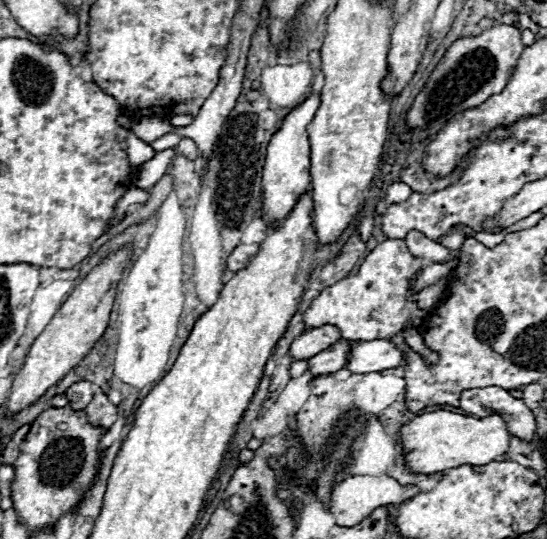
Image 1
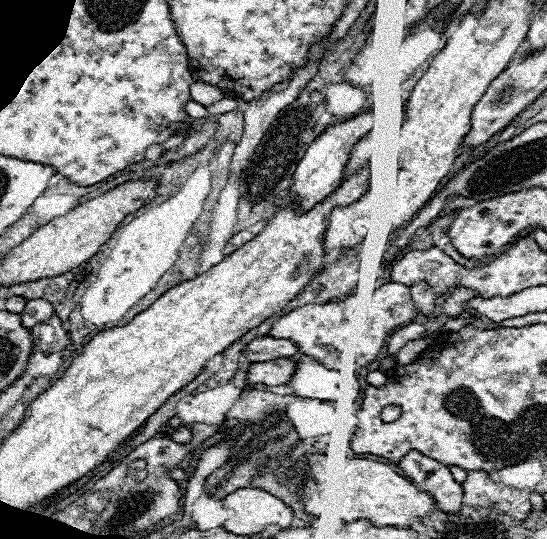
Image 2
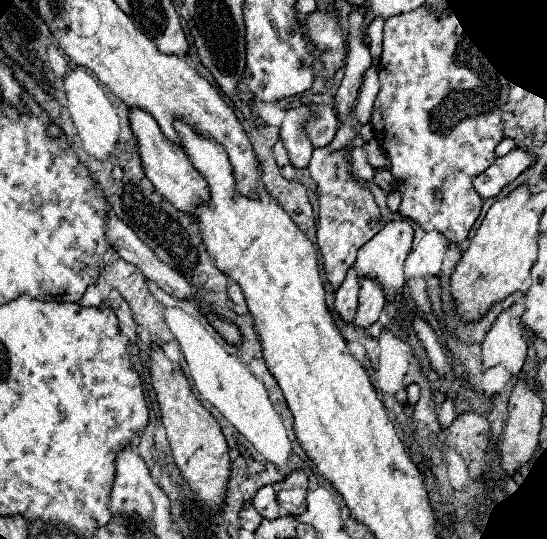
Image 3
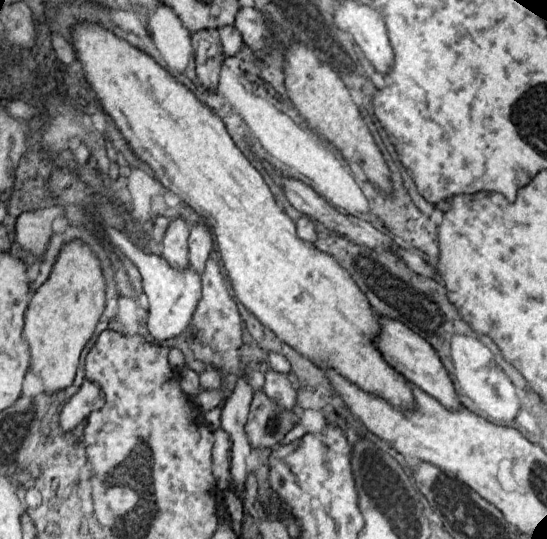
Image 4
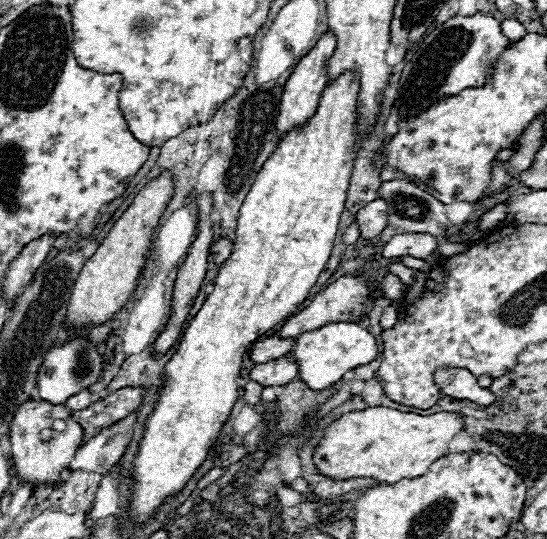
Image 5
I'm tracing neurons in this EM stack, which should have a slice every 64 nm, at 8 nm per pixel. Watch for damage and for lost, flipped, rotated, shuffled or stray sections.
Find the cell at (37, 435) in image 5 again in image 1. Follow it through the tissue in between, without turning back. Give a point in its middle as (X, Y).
(58, 460)

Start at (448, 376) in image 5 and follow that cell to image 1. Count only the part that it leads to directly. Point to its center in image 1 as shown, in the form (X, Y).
(479, 402)

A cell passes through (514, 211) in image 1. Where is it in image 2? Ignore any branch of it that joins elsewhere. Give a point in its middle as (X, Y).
(540, 299)

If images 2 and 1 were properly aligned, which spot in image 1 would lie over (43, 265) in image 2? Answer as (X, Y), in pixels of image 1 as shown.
(67, 351)

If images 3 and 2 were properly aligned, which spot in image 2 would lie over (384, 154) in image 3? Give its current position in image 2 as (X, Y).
(415, 352)

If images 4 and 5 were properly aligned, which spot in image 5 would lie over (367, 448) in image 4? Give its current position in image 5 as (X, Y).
(400, 113)

